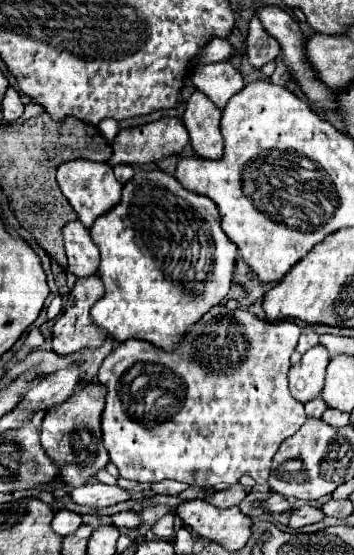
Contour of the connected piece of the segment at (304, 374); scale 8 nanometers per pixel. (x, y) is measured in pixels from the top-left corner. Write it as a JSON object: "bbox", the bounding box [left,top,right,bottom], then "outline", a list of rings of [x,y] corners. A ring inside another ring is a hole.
{"bbox":[288,344,330,402],"outline":[[[318,344],[308,352],[304,352],[302,360],[290,368],[288,382],[290,382],[290,392],[296,400],[308,402],[320,394],[324,386],[328,360],[330,360],[328,350],[322,344]]]}

